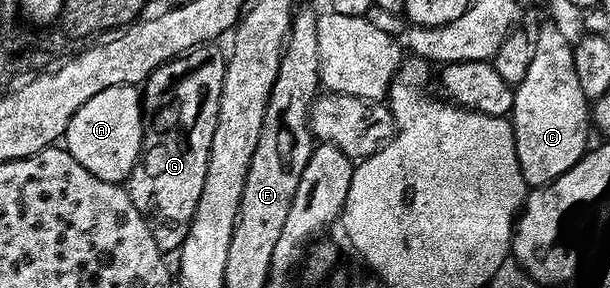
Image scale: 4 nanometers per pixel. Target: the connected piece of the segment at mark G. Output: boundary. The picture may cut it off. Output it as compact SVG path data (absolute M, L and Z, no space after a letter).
M207 43L187 49L182 56L152 71L141 90L142 116L146 124L142 153L124 188L136 211L140 211L148 231L152 231L152 239L156 239L163 251L181 249L204 191L226 74L227 54L220 46Z

